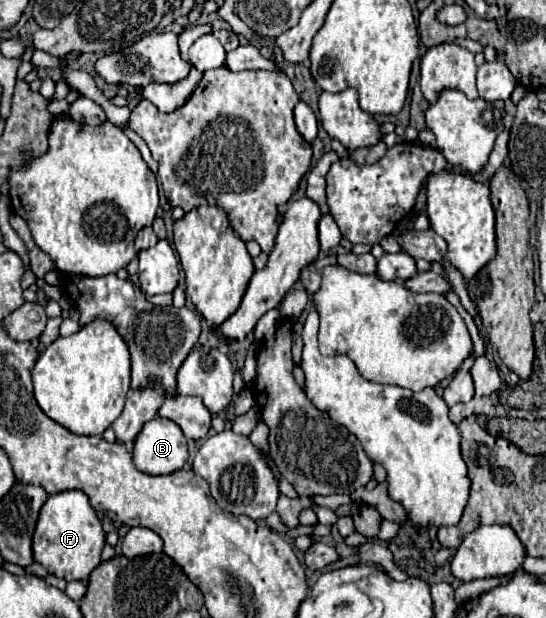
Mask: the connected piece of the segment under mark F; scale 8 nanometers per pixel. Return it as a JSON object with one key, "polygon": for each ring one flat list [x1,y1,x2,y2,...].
{"polygon":[[62,491,50,495,42,505,32,539,32,551,36,563,40,563,48,573,66,581,84,581,102,563,100,555,104,545,106,533,102,531,102,523,84,491]]}

